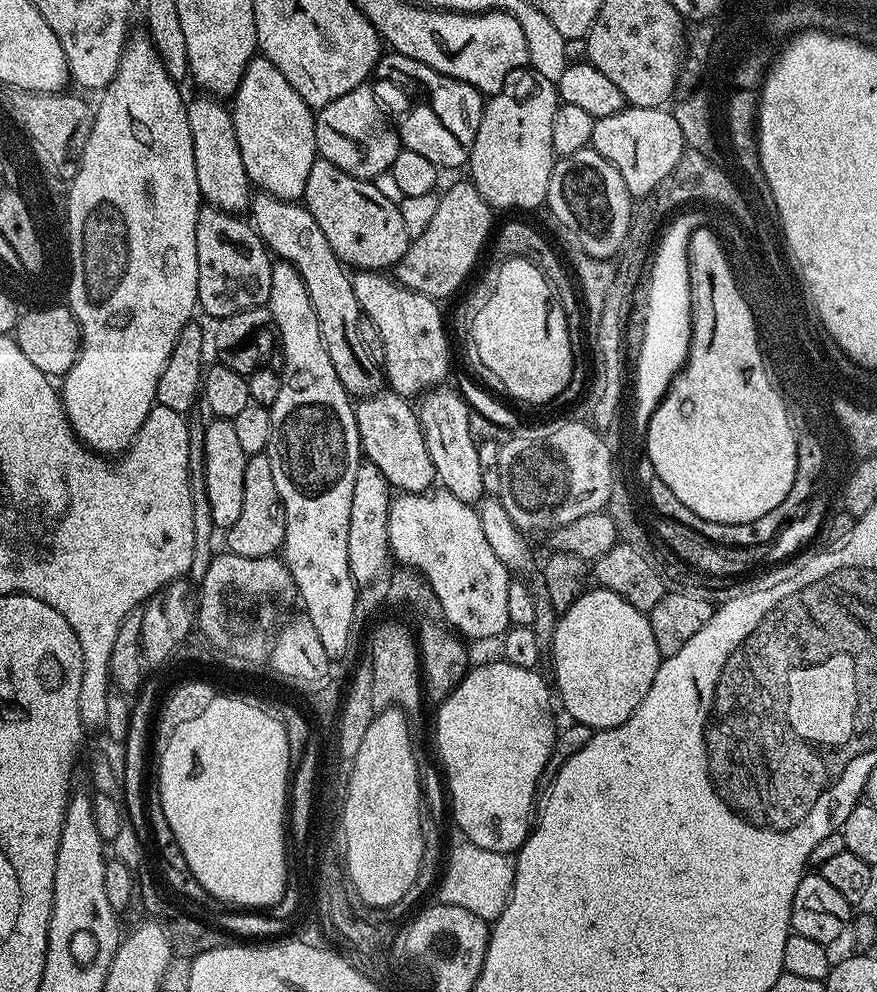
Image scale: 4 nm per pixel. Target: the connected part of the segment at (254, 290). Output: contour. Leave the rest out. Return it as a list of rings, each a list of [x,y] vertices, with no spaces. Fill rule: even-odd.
[[[211,206],[201,207],[194,230],[198,246],[198,308],[219,322],[242,310],[263,308],[270,298],[273,257],[247,219]]]

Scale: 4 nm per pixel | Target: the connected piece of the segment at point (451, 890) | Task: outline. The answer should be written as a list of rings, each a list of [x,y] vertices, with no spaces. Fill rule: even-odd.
[[[460,842],[449,856],[447,853],[442,875],[438,880],[439,903],[449,904],[452,908],[462,906],[462,910],[470,910],[470,914],[478,914],[478,918],[489,922],[497,920],[510,898],[515,873],[516,865],[511,855],[482,850],[482,846]]]

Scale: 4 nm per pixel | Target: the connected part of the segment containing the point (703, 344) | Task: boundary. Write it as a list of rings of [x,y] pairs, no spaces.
[[[707,226],[696,228],[692,237],[688,239],[688,277],[692,291],[692,341],[688,347],[688,359],[680,375],[672,379],[668,393],[646,422],[648,428],[646,451],[653,464],[655,479],[666,482],[666,486],[670,486],[674,498],[678,498],[682,506],[690,506],[690,510],[694,510],[698,518],[706,518],[710,522],[741,524],[750,522],[752,516],[760,516],[760,512],[768,512],[768,508],[772,508],[772,504],[776,504],[776,500],[780,500],[780,496],[788,492],[788,484],[793,484],[797,429],[789,423],[789,408],[776,388],[769,388],[771,378],[766,371],[766,358],[756,356],[756,336],[752,336],[752,320],[748,320],[748,308],[744,308],[740,296],[736,296],[736,288],[732,288],[732,276],[728,276],[728,253],[724,251],[717,233],[711,227],[708,228]]]

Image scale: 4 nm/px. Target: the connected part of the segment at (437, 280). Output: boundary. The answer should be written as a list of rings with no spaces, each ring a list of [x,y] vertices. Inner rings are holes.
[[[468,178],[450,185],[445,192],[441,191],[439,198],[438,210],[434,213],[430,226],[426,226],[426,230],[422,230],[422,234],[409,243],[406,254],[396,263],[394,278],[418,294],[444,302],[447,296],[454,295],[463,286],[484,243],[489,243],[494,228],[494,209],[484,201],[482,194],[478,194],[475,184]]]

